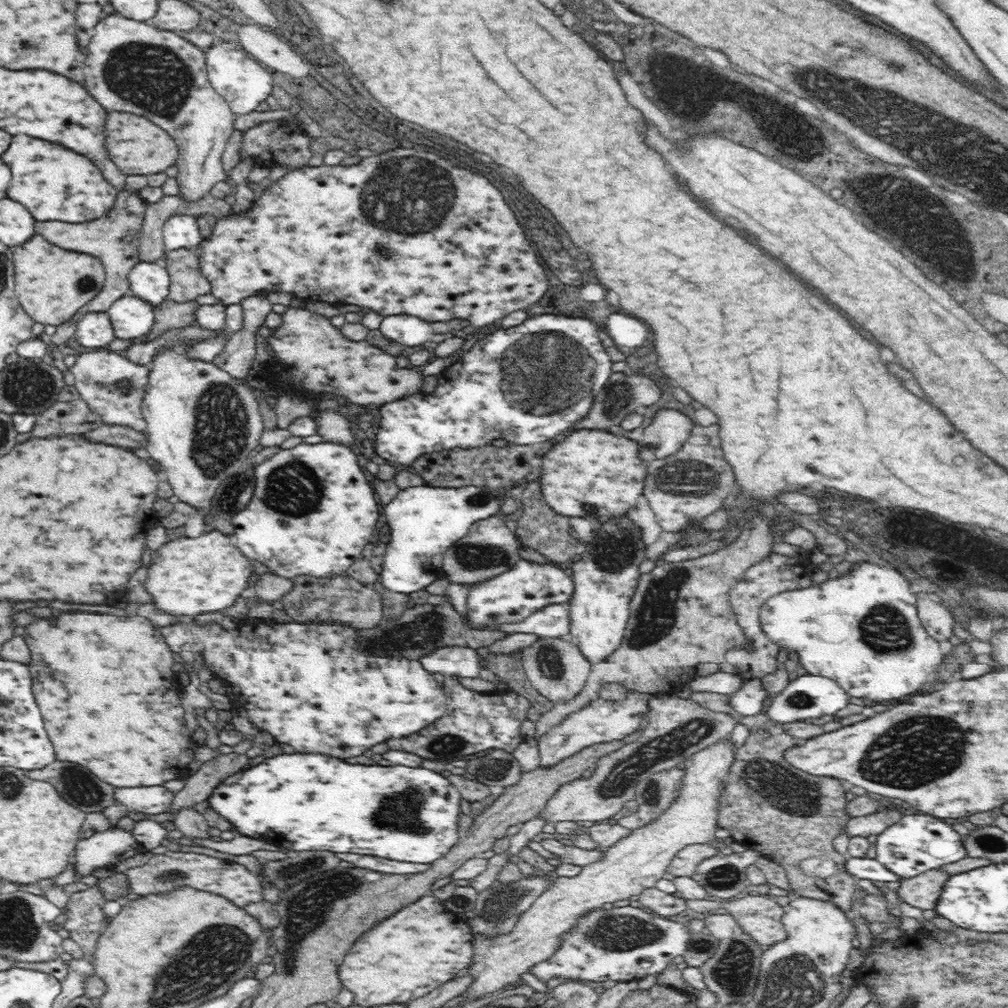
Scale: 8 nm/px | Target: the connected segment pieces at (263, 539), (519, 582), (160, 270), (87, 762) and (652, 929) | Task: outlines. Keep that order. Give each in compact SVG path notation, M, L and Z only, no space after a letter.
M322 442L321 444L298 444L290 449L280 449L272 458L262 462L260 465L254 466L256 474L256 486L254 486L254 494L252 500L248 503L248 508L238 512L232 518L231 536L236 538L236 546L242 550L242 554L246 558L258 560L269 568L270 573L277 574L284 578L294 578L295 576L316 576L317 578L334 577L344 574L349 566L352 566L358 559L362 559L362 551L365 546L372 541L376 523L380 520L378 516L382 516L382 512L378 512L378 502L374 500L374 490L368 484L366 476L362 474L362 468L358 466L356 453L352 448L332 442Z
M520 558L514 567L505 570L504 573L469 585L467 594L467 612L469 612L467 618L469 618L469 621L464 623L472 629L484 629L484 626L488 626L488 624L496 626L496 624L514 624L516 622L522 622L524 618L528 618L528 616L533 615L534 612L543 609L545 606L568 604L573 592L573 580L563 569L560 569L560 567L556 567L556 565L552 565L551 563L539 564L538 562Z
M138 262L128 275L130 293L158 306L169 295L171 278L164 264L159 262Z
M55 612L60 616L54 624L48 624L46 618L38 618L26 625L24 636L21 636L31 652L29 666L34 682L33 694L42 710L45 730L54 744L55 757L62 762L90 768L92 774L115 788L160 786L168 780L174 780L175 774L164 772L182 768L188 756L188 762L192 760L194 752L192 738L184 726L184 706L180 701L183 688L177 673L172 671L172 664L178 659L177 654L169 649L160 630L142 616L112 616L112 632L106 632L108 636L94 638L92 634L96 634L98 624L102 624L98 620L102 620L104 614Z
M627 903L615 905L611 910L592 910L576 922L576 928L564 936L563 945L547 961L534 966L534 981L548 982L550 978L564 978L565 981L586 981L597 985L604 980L614 982L638 981L650 974L661 973L676 956L684 956L689 946L690 934L680 922L664 920L644 908L632 908Z

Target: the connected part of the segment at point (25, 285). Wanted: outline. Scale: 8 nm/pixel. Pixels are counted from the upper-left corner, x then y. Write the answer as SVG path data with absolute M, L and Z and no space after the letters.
M32 236L24 246L14 248L14 268L16 268L16 296L22 308L34 322L58 326L78 312L78 308L90 302L102 288L106 274L98 258L88 254L62 250L42 236Z

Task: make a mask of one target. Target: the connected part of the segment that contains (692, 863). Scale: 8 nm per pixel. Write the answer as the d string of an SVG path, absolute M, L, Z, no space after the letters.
M711 843L688 844L688 846L685 846L676 853L676 856L668 865L667 872L674 875L674 877L692 877L702 860L720 854L720 851Z

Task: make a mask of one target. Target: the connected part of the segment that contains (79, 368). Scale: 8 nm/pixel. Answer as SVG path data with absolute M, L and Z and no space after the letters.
M98 350L80 353L75 364L69 368L74 375L74 386L80 398L94 415L98 415L106 425L126 426L136 432L146 432L141 402L148 386L148 366L132 363L115 351Z

